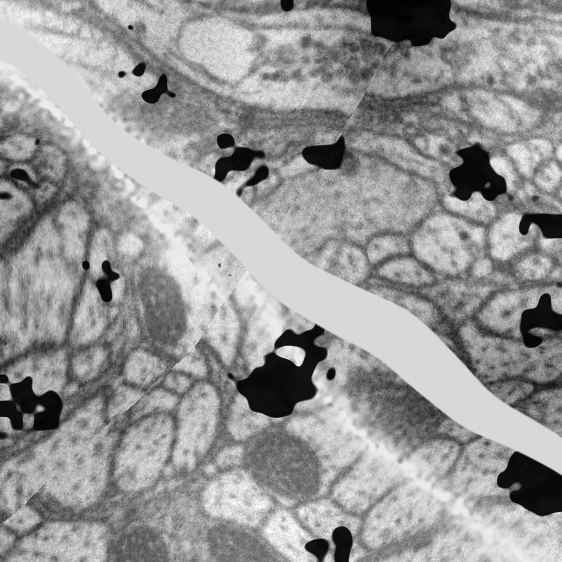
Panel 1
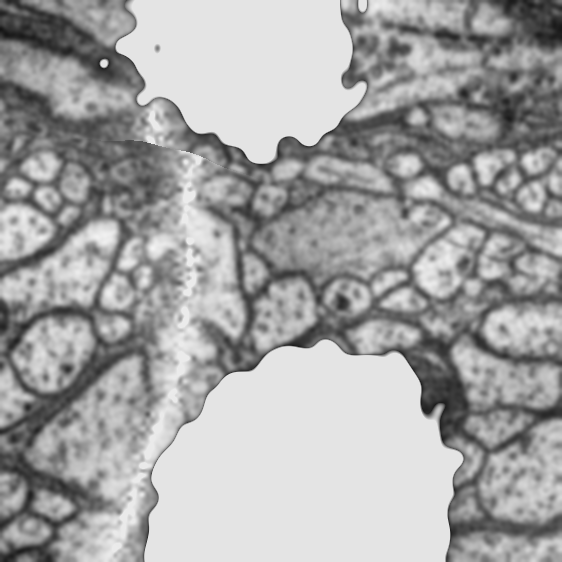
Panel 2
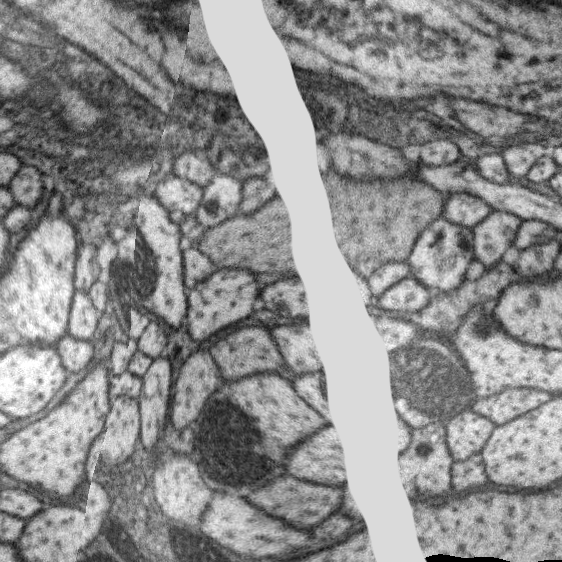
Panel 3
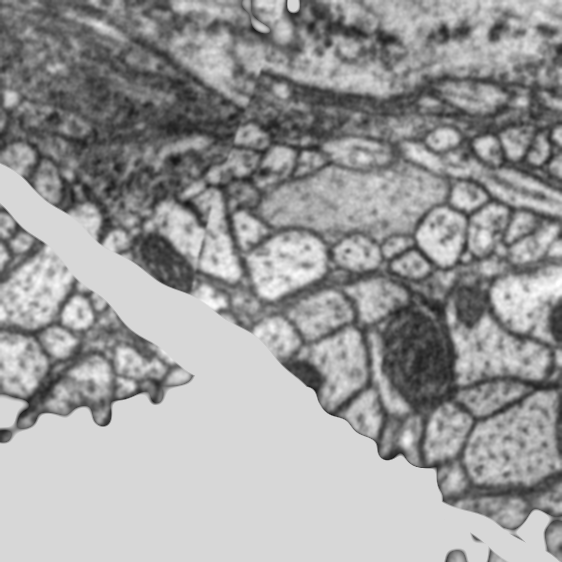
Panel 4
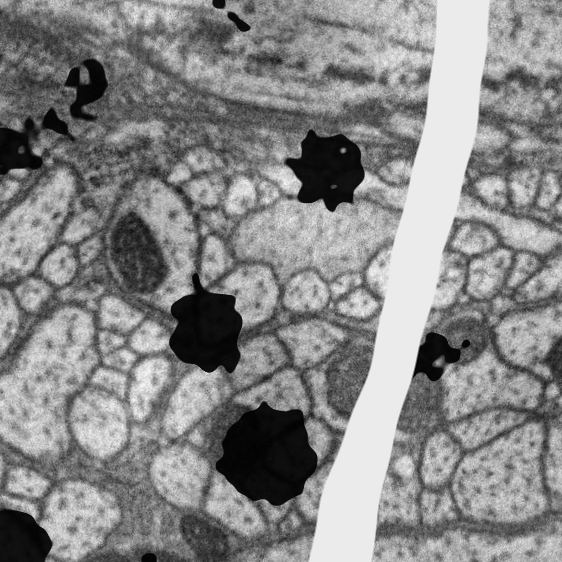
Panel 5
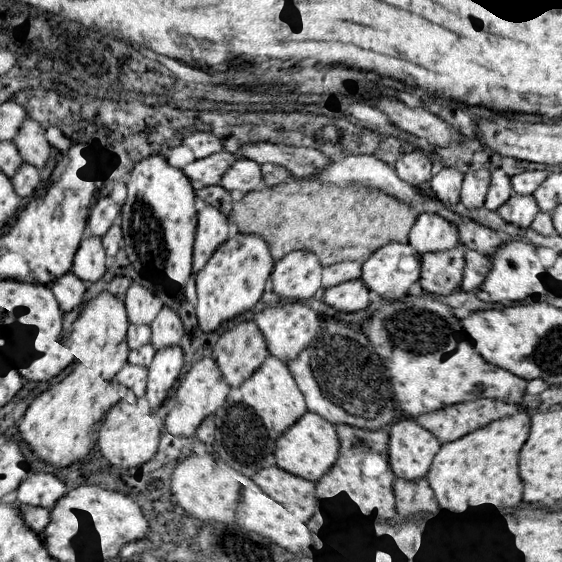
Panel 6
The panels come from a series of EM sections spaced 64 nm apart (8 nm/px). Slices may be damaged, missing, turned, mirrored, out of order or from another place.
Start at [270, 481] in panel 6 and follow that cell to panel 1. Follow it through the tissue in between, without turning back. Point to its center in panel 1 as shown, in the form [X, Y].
[325, 520]

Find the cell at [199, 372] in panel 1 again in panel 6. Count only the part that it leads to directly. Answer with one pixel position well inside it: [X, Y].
[166, 329]

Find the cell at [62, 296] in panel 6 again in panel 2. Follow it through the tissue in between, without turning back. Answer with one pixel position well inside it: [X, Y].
[110, 328]

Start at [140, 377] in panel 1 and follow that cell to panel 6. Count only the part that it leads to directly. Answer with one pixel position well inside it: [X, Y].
[141, 308]

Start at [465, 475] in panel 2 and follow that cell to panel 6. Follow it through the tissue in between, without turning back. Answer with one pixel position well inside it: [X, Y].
[411, 449]

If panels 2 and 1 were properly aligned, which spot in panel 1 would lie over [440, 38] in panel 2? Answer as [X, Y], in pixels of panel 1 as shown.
[458, 18]

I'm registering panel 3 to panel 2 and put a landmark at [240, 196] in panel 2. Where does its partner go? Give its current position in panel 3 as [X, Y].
[186, 203]

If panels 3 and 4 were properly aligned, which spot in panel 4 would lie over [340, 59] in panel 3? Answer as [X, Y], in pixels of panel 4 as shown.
[353, 82]

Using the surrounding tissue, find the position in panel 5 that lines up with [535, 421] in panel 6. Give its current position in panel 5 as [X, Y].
[546, 426]

